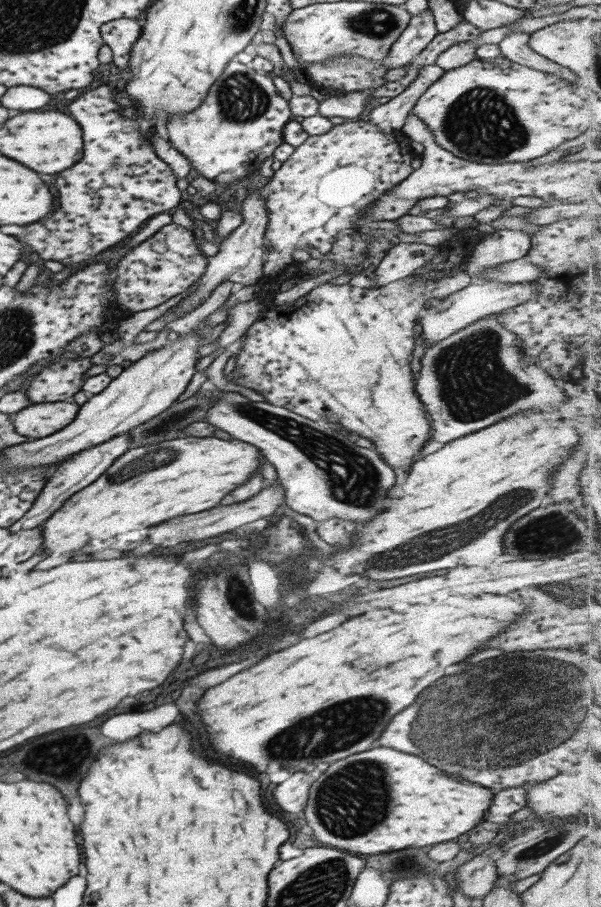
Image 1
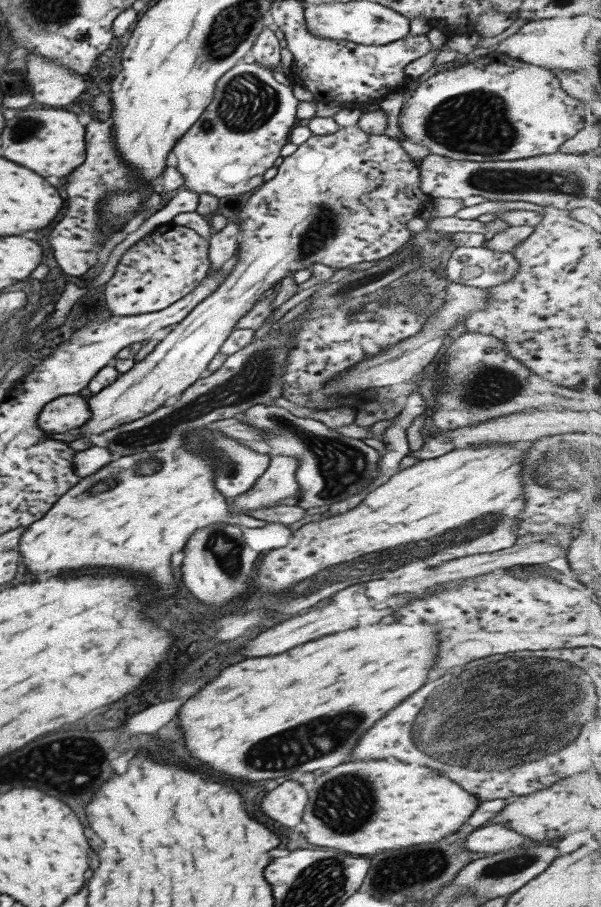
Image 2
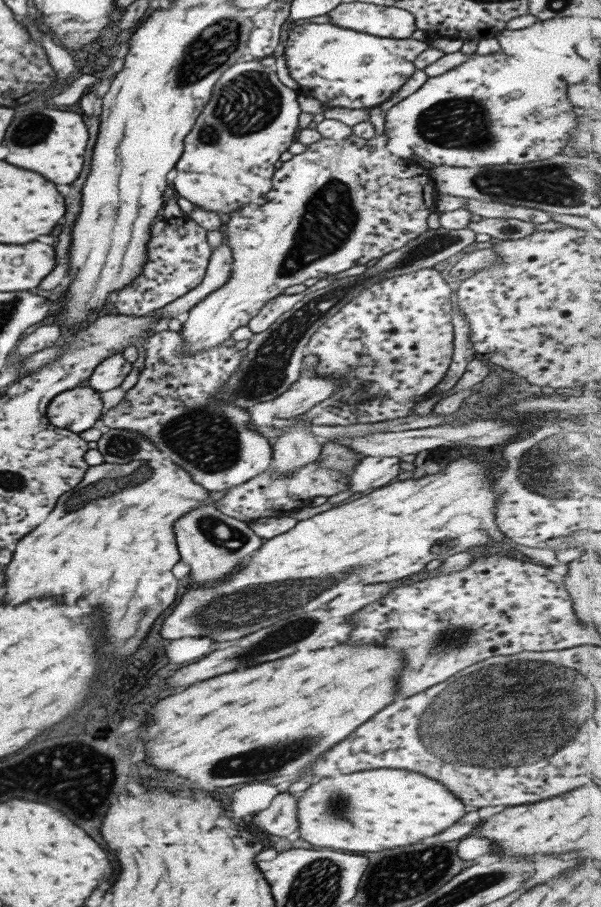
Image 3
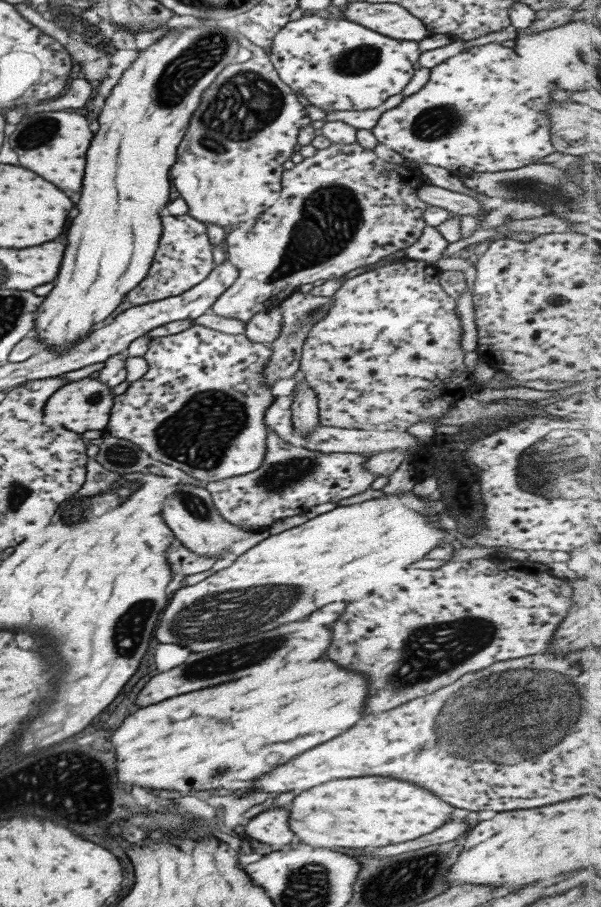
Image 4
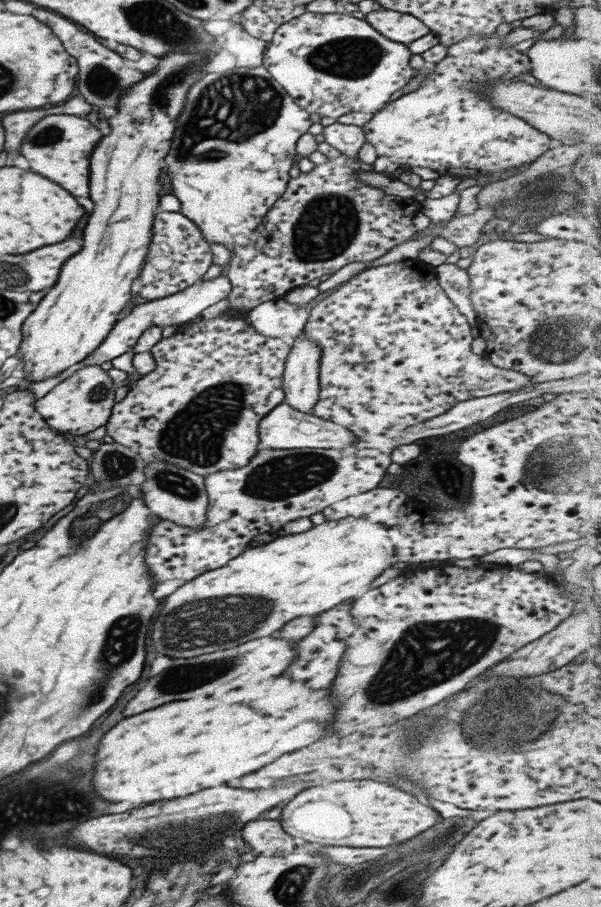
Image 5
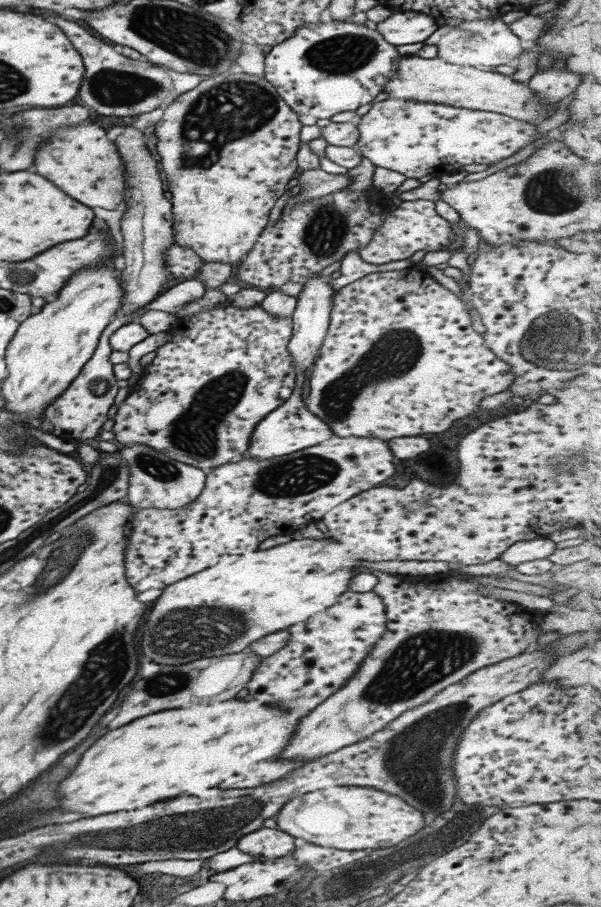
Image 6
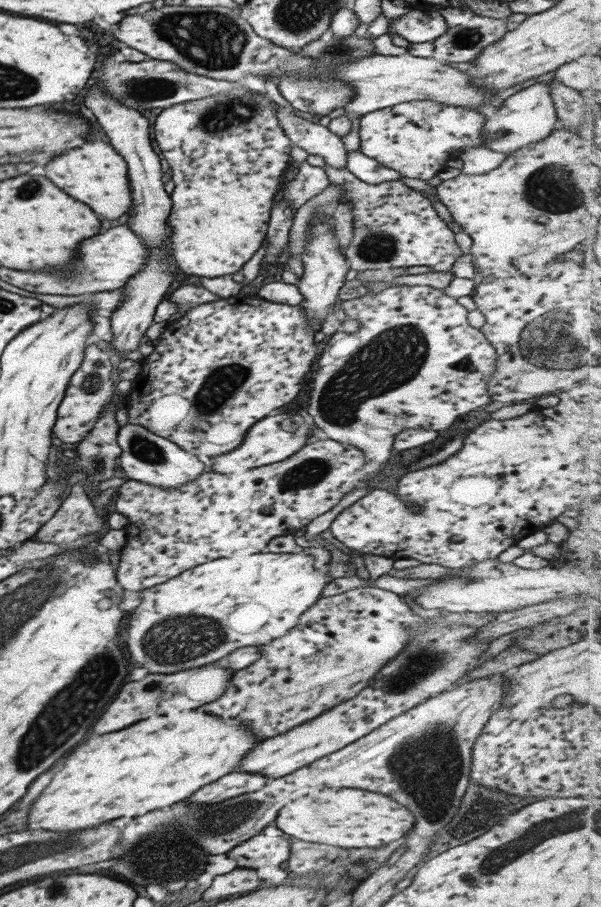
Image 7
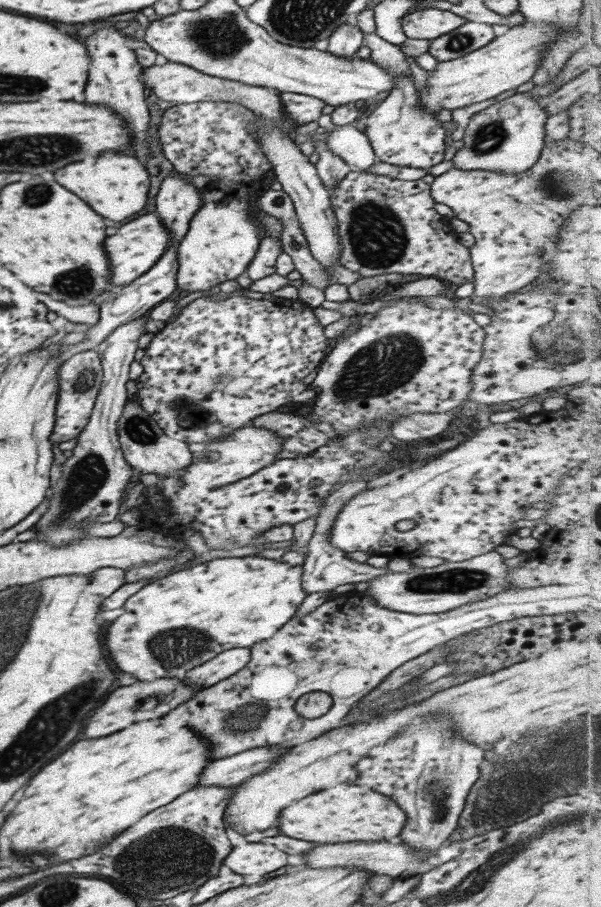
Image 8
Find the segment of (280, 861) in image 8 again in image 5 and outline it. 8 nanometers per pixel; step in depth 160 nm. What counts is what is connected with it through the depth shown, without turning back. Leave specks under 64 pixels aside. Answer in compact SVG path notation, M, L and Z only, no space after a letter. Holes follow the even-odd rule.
M253 819L241 828L242 840L254 851L275 854L277 850L291 850L293 837L289 836L278 819Z

